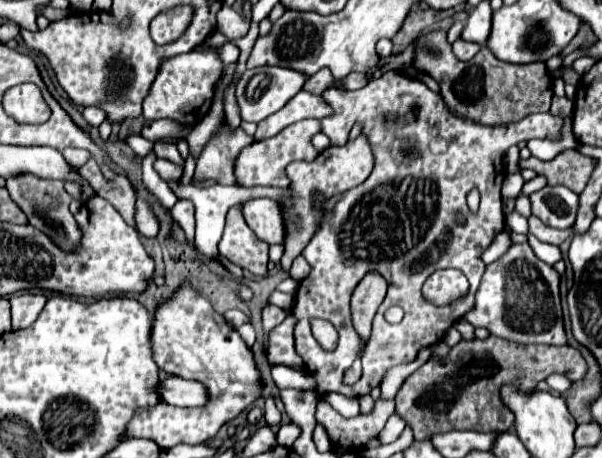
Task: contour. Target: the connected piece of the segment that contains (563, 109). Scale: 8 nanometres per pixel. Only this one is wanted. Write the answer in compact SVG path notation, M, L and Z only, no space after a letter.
M554 96L552 98L552 108L550 108L550 112L554 114L554 116L572 116L572 112L574 112L574 102L572 100L568 100L568 98L558 98L558 96Z

